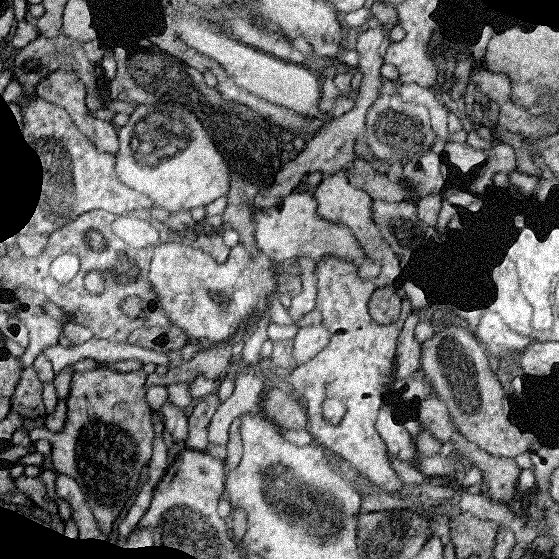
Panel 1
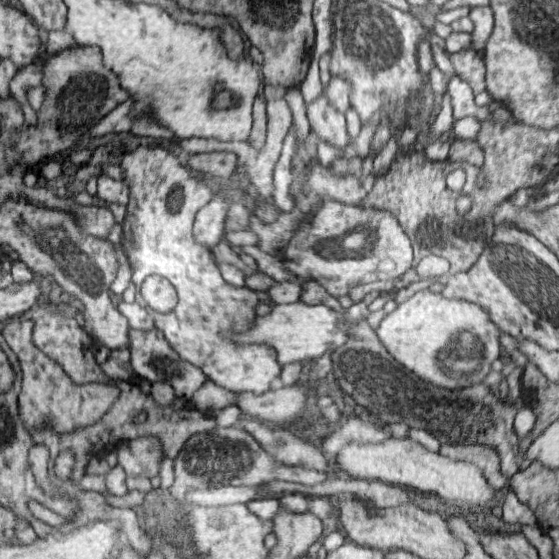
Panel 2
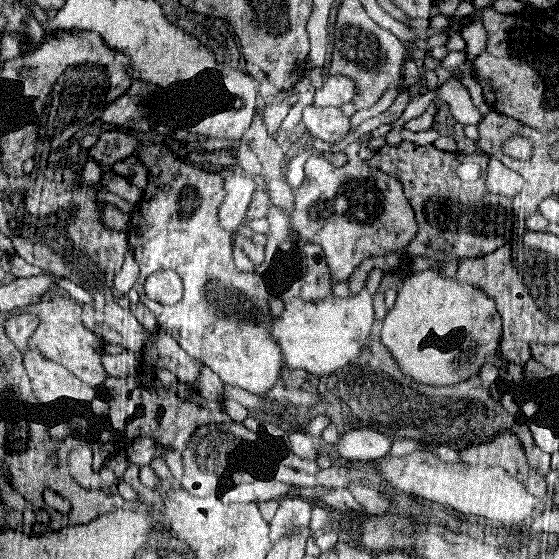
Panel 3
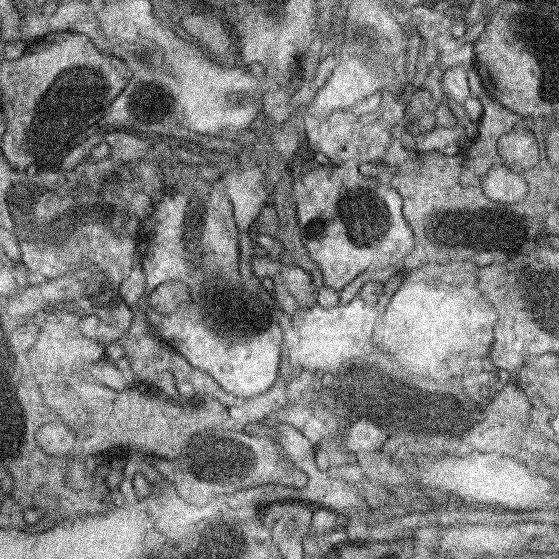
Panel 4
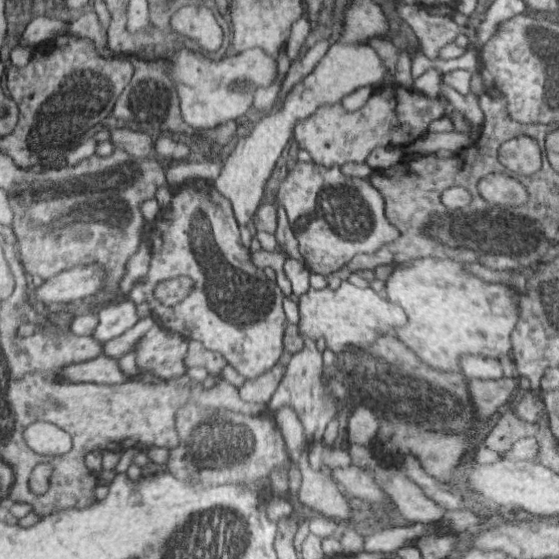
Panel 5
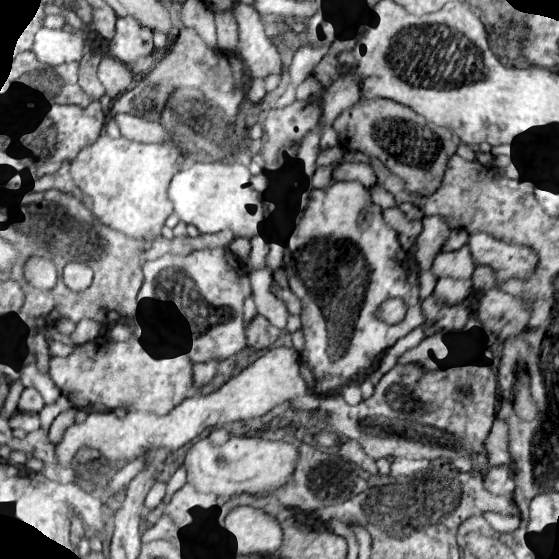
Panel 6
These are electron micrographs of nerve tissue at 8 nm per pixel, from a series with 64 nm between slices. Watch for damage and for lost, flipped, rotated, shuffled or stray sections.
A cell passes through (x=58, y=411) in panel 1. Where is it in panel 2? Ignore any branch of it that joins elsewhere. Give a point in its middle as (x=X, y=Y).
(x=425, y=52)

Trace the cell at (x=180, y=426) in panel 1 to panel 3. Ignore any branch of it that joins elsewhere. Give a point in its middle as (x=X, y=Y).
(x=330, y=125)

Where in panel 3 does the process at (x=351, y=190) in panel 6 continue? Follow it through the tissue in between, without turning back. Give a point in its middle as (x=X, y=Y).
(x=173, y=228)

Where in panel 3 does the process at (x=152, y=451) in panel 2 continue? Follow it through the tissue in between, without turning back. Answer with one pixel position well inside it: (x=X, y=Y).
(x=141, y=452)

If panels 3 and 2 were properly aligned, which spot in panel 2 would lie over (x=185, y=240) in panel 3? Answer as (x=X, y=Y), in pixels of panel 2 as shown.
(x=172, y=245)

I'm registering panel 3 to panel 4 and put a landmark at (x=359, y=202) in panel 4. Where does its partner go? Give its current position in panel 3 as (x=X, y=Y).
(x=361, y=183)

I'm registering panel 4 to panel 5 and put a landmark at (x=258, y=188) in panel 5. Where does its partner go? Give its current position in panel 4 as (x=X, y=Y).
(x=266, y=190)

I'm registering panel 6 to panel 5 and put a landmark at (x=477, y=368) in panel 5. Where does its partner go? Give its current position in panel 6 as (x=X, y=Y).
(x=139, y=128)

